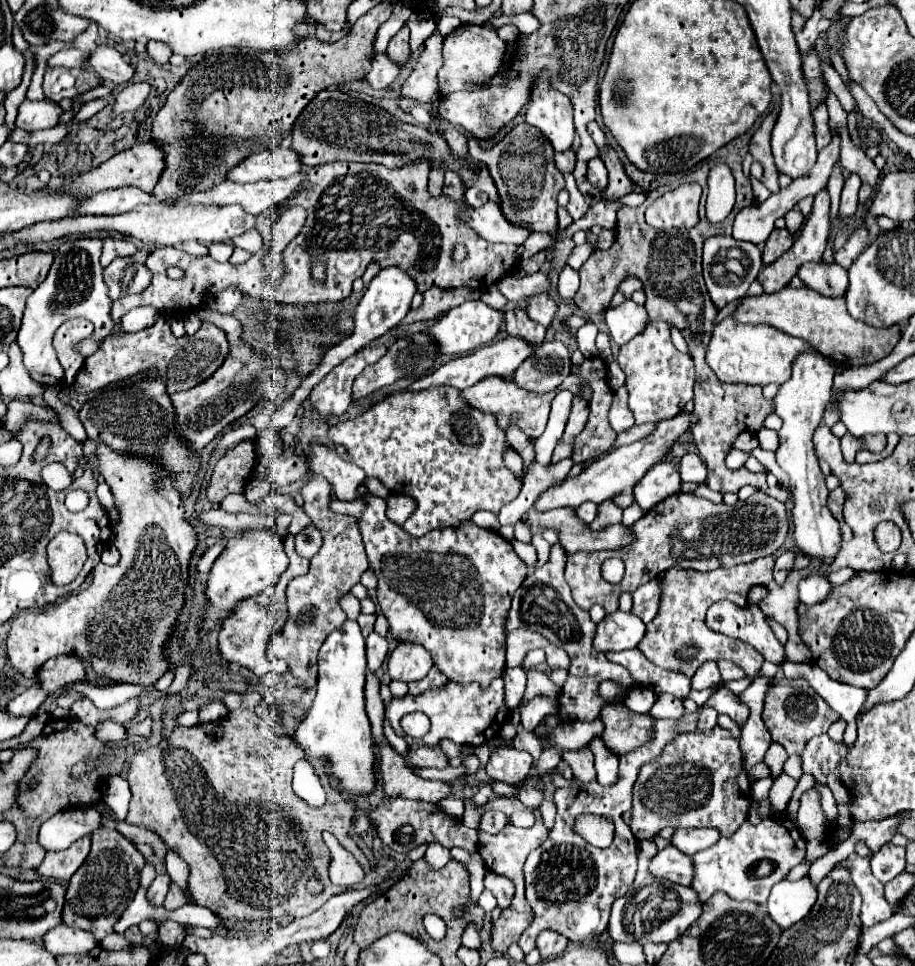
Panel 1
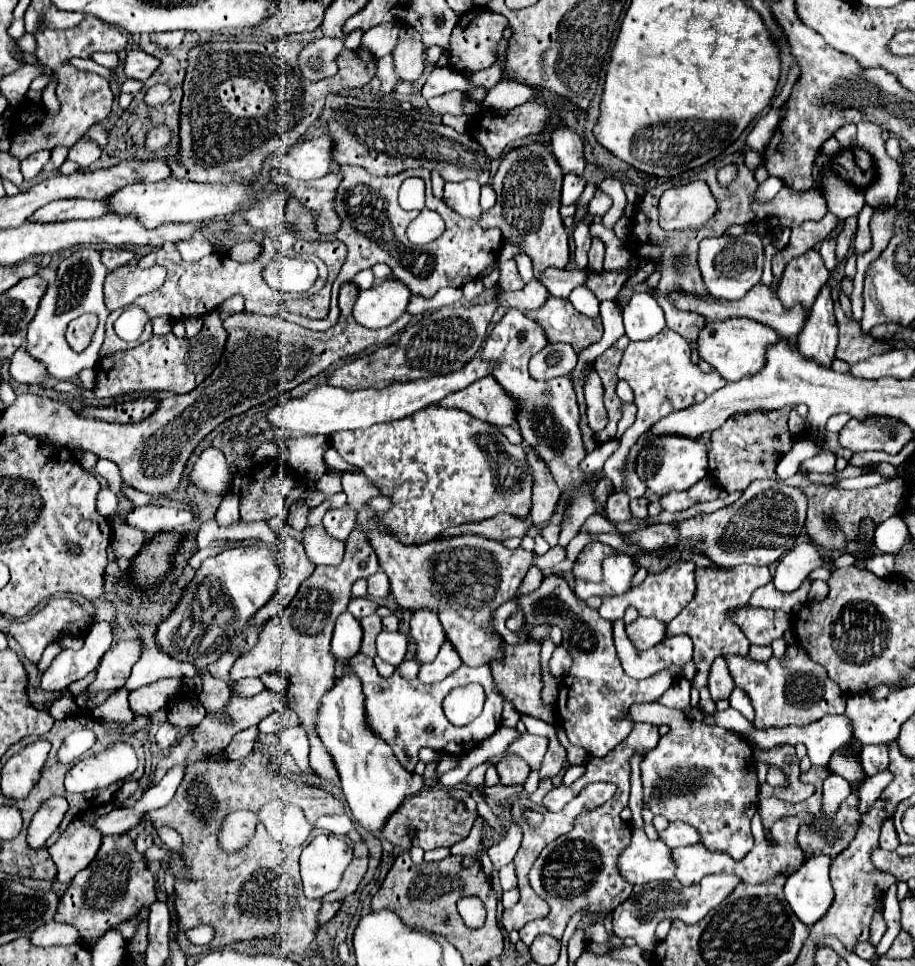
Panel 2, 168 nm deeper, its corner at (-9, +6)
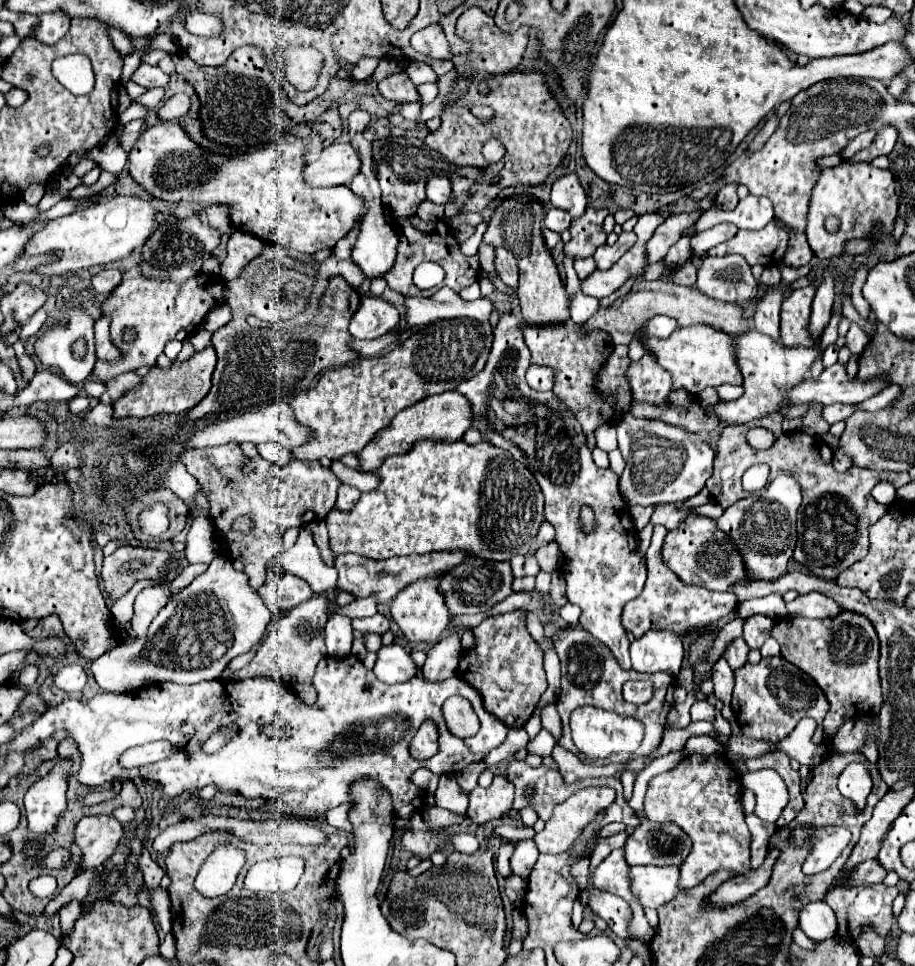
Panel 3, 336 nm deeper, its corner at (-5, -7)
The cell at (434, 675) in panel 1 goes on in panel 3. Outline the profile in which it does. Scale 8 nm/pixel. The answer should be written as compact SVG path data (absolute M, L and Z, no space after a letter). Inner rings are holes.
M450 634L450 636L438 640L428 650L428 658L422 666L422 676L430 682L452 678L456 672L456 664L460 660L460 654L462 654L460 650L462 650L460 634Z

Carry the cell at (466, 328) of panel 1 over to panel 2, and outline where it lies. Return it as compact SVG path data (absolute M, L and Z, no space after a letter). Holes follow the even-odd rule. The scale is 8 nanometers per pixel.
M480 279L478 281L470 281L470 283L466 283L462 287L462 291L464 291L466 299L478 299L484 293L484 283Z

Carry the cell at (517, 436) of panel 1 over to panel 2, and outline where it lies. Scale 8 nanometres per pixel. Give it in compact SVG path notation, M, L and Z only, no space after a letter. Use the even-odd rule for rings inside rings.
M526 449L526 463L534 479L534 489L532 489L534 499L532 499L530 515L534 525L542 525L556 511L560 489L556 487L556 483L552 483L552 475L548 475L548 465L534 455L534 449Z

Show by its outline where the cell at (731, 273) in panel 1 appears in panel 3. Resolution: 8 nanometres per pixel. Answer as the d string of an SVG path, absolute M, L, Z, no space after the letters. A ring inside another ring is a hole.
M738 254L718 258L706 256L698 268L696 286L710 298L734 304L746 304L758 290L758 282L754 280L748 262Z

